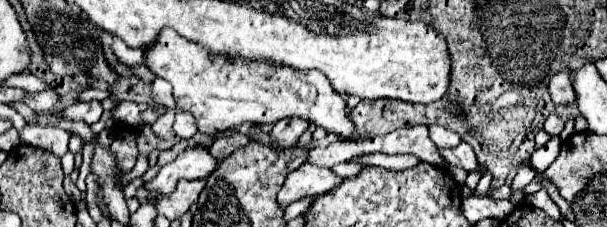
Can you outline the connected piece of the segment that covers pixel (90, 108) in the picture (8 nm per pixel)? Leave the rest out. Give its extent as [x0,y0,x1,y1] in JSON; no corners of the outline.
[63,100,103,124]

